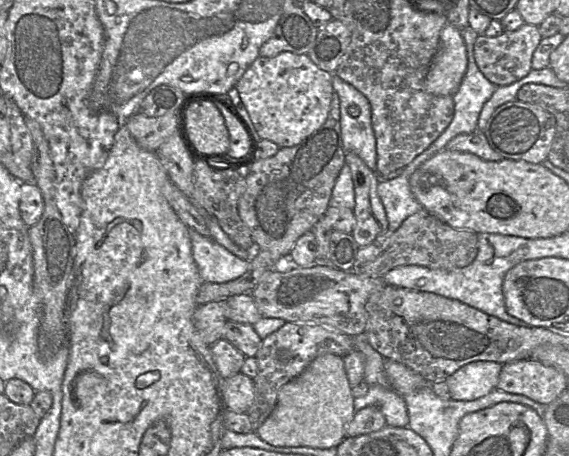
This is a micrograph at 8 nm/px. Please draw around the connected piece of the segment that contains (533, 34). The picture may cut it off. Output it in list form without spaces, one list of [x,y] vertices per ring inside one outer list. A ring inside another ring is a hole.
[[[523,24],[511,32],[495,37],[479,34],[474,43],[474,58],[482,74],[496,86],[510,85],[525,77],[531,70],[532,56],[541,41],[538,26]]]

